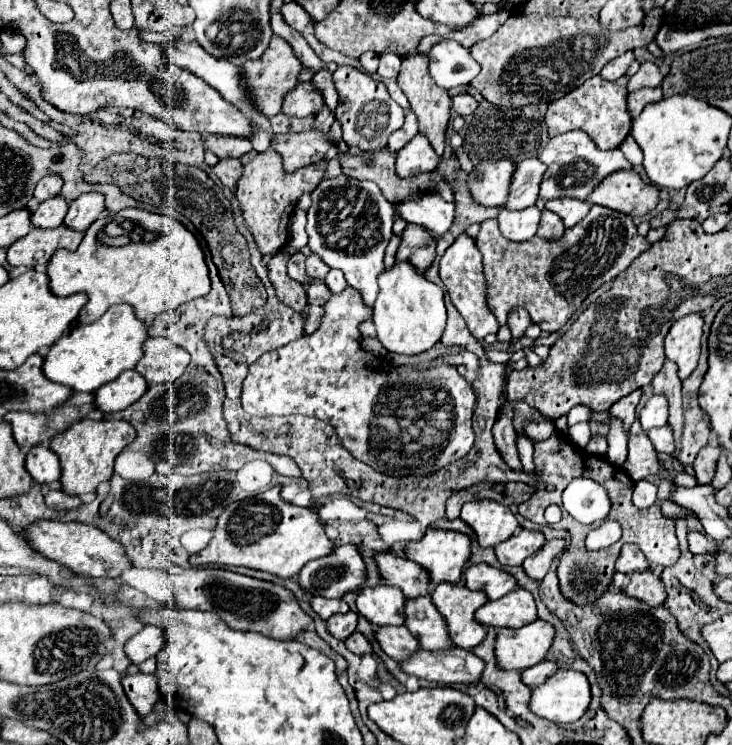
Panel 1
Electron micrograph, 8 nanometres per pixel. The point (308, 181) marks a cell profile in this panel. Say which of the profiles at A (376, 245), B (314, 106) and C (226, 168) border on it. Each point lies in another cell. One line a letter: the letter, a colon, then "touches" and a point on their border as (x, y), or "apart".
A: touches (315, 186)
B: apart
C: touches (241, 174)

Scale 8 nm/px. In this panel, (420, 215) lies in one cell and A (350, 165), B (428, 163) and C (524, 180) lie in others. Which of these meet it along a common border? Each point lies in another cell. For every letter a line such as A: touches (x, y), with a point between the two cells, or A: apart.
A: touches (416, 199)
B: apart
C: apart

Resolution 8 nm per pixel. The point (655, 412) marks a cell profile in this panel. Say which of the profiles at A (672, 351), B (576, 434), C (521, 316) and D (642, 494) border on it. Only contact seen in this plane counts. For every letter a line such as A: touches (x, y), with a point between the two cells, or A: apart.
A: apart
B: apart
C: apart
D: apart

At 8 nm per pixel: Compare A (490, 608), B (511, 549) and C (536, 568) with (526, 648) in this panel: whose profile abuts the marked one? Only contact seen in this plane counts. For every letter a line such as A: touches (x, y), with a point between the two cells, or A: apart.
A: touches (517, 628)
B: apart
C: apart

